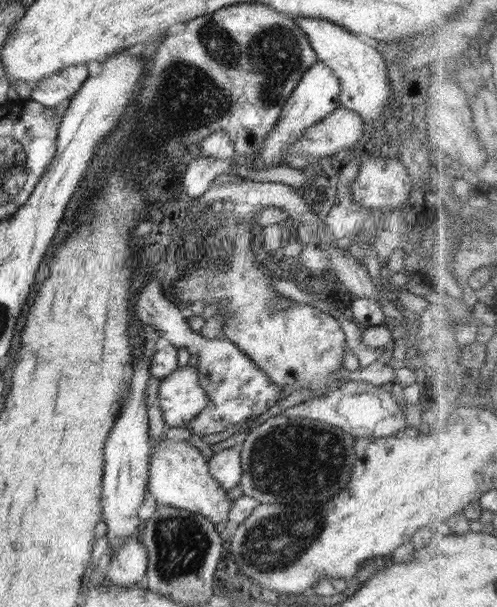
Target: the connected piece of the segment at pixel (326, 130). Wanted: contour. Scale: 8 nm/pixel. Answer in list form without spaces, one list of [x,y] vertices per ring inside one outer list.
[[[340,106],[330,114],[328,120],[306,128],[286,154],[309,155],[319,161],[342,149],[353,153],[364,128],[366,125],[359,113]]]

